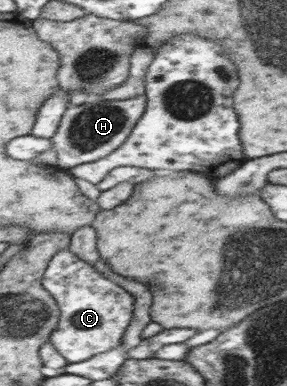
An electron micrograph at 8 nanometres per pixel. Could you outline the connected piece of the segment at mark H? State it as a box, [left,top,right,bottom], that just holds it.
[51,94,147,169]

